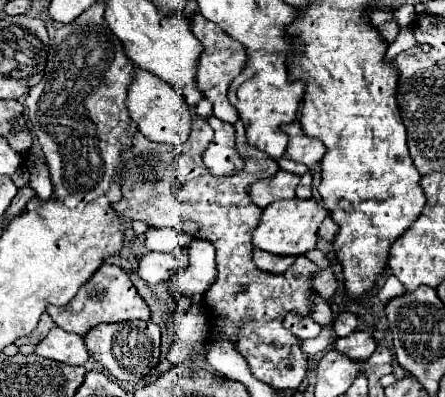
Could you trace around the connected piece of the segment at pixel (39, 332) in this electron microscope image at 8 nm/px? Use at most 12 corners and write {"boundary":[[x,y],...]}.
{"boundary":[[44,312],[34,332],[20,338],[16,346],[38,344],[54,326],[50,314]]}

